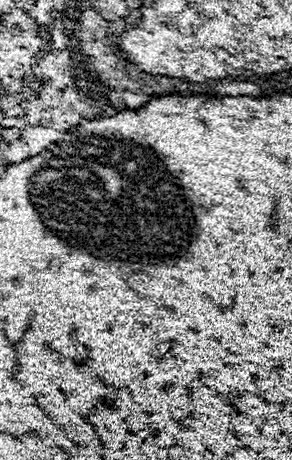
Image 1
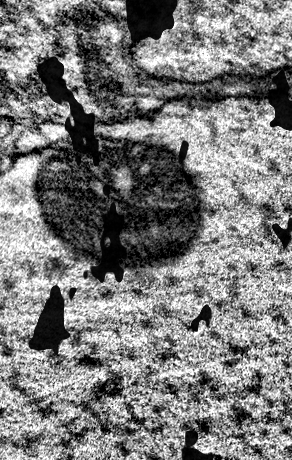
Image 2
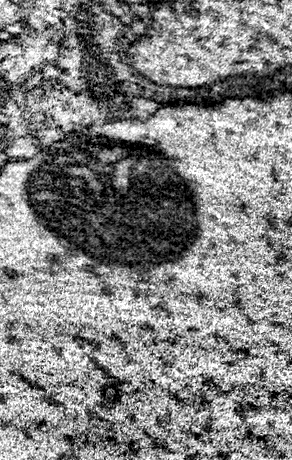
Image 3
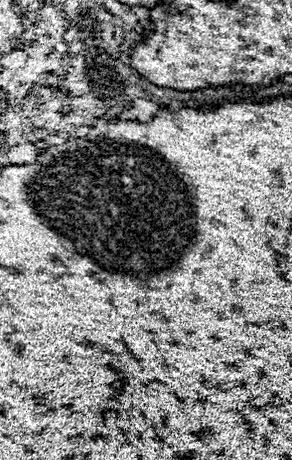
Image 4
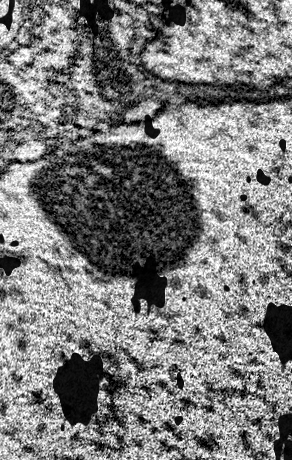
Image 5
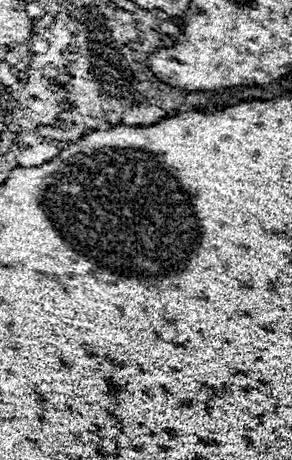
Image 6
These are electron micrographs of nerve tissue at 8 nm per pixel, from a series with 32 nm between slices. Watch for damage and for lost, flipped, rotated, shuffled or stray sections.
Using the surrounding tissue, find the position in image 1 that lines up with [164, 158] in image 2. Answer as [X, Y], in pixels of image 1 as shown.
[149, 158]

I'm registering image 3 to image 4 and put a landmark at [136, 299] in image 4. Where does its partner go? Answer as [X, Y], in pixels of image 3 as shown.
[135, 292]

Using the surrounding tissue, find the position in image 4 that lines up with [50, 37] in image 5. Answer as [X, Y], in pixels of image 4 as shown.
[44, 41]

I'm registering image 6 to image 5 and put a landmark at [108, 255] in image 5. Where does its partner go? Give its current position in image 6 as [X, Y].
[117, 255]

